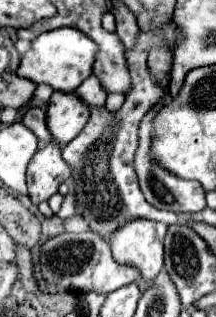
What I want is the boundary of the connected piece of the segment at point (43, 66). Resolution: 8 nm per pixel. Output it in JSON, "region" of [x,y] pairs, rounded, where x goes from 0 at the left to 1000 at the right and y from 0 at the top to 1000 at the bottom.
{"region":[[[333,88],[231,95],[231,101],[185,107],[148,132],[148,158],[130,170],[111,170],[93,189],[83,233],[167,265],[222,259],[250,284],[333,290],[426,233],[444,158],[454,158],[444,132],[426,132],[398,107],[370,107],[370,95],[333,95]]]}

